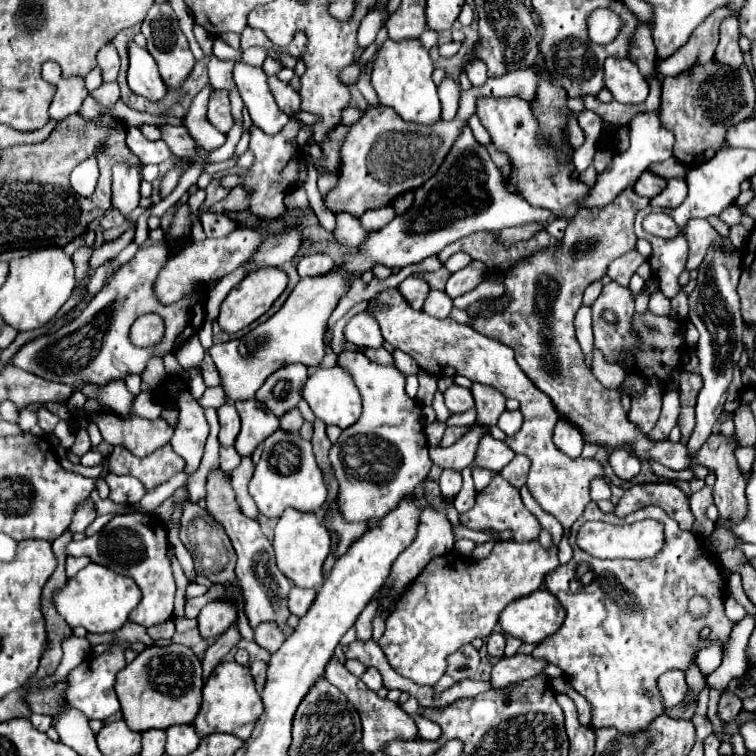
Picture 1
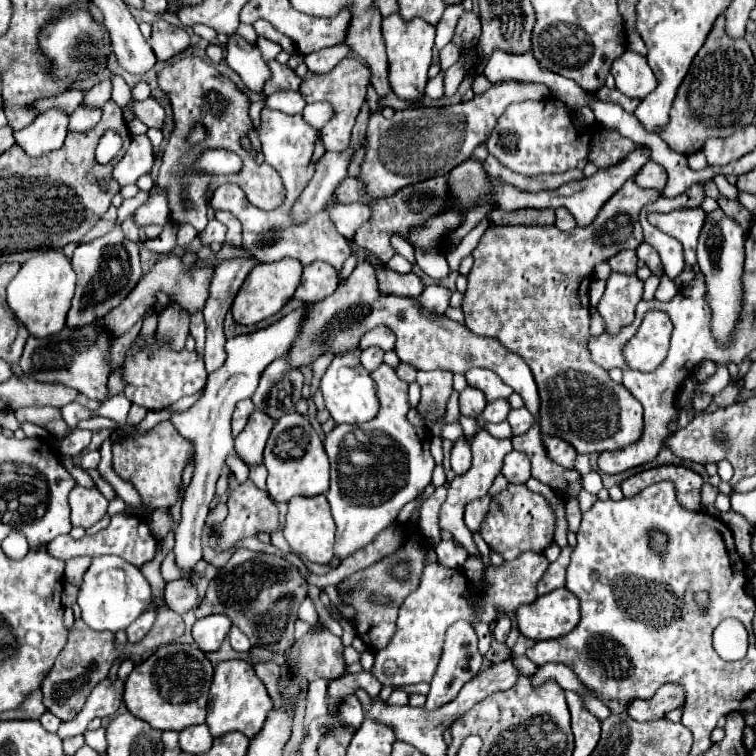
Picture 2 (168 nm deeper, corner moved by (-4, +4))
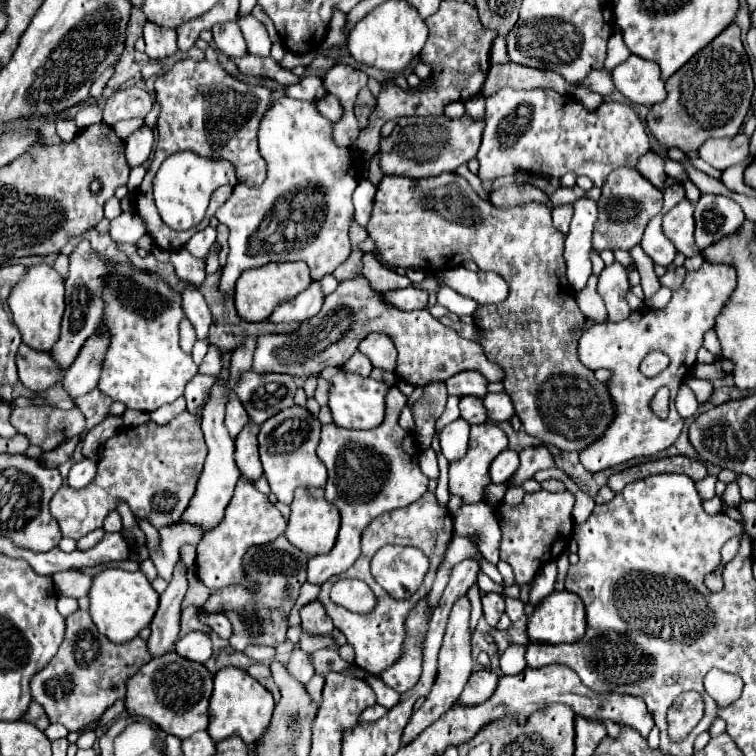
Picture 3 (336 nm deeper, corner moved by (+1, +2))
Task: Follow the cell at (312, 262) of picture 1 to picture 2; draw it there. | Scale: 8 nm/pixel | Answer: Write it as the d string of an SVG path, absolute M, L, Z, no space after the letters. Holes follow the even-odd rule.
M311 263L303 269L301 285L297 287L293 299L297 299L303 305L317 303L325 297L329 297L339 285L339 277L327 263Z

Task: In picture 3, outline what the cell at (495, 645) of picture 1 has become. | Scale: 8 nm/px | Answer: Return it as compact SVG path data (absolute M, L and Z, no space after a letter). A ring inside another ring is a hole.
M486 593L482 597L482 607L484 607L484 619L488 621L488 625L494 629L500 621L500 617L504 615L504 599L498 593Z

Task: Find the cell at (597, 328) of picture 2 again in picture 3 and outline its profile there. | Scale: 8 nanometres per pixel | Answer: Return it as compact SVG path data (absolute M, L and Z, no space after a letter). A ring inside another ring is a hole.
M592 275L586 283L586 287L582 291L578 291L578 305L580 305L580 311L588 317L588 319L594 319L596 323L604 323L608 317L606 317L606 307L600 299L600 295L596 293L596 283L598 283L598 277Z

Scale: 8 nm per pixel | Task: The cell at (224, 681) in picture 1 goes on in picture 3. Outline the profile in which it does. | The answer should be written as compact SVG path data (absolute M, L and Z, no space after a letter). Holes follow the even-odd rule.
M222 667L216 675L214 675L214 691L210 697L210 707L208 707L208 715L210 715L210 723L208 723L208 735L214 741L222 741L226 737L240 737L246 743L256 741L264 729L270 723L274 711L274 701L272 695L254 681L254 677L248 677L248 673L244 669L238 667Z

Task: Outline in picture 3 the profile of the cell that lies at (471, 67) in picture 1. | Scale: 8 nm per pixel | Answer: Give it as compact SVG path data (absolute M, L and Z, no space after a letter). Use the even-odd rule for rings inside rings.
M484 95L470 97L464 105L466 105L466 113L468 113L470 117L474 117L474 119L484 117L484 107L486 107L486 103L484 103Z

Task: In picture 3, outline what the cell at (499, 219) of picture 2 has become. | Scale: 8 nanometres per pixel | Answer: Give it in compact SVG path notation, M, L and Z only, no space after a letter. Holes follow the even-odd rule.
M512 185L512 187L502 187L494 193L490 193L490 201L496 205L496 207L516 207L516 205L526 205L526 203L544 203L544 205L550 205L550 199L544 191L536 189L536 187L530 187L530 185Z

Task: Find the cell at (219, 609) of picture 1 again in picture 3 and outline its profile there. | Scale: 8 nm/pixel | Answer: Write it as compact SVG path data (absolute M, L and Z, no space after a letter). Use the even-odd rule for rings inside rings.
M192 631L192 633L184 635L176 643L176 653L182 655L182 657L186 657L186 659L190 659L190 661L204 663L212 655L210 635L204 633L204 631Z

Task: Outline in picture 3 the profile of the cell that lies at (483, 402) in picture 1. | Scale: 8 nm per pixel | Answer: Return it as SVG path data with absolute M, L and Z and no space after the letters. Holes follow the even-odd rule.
M462 371L454 377L450 377L446 381L446 387L448 387L450 395L458 395L458 397L472 395L472 397L484 399L488 393L488 379L476 371Z

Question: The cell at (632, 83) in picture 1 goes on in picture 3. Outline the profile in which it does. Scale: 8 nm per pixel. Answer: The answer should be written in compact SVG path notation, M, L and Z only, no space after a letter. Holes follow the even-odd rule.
M630 55L624 63L612 69L612 81L616 89L634 105L652 107L654 103L660 103L666 97L658 65L636 55Z

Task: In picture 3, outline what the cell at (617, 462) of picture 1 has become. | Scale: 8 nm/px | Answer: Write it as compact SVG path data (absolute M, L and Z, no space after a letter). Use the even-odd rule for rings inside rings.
M704 263L698 271L686 275L682 287L674 291L670 303L664 309L642 307L632 311L630 317L624 321L606 321L602 325L594 325L580 337L580 361L586 367L606 367L614 371L612 381L606 385L616 403L616 417L598 441L580 451L580 463L590 473L604 471L634 457L658 455L678 439L684 419L678 415L674 407L674 397L690 367L696 363L696 353L704 345L706 331L714 329L716 315L728 303L728 297L732 297L732 289L736 289L734 265ZM652 349L664 351L670 357L670 365L660 375L648 379L640 373L638 365L642 357ZM664 385L670 389L670 413L666 419L660 419L654 415L650 401L656 395L656 391Z

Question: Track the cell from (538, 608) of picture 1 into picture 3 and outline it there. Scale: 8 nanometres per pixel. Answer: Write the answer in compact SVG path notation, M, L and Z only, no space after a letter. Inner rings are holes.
M554 591L528 615L528 639L534 643L574 643L586 631L584 603L570 591Z

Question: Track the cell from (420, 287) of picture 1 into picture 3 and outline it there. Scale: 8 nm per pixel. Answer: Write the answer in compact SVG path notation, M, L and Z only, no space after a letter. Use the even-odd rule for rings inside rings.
M374 253L362 255L362 263L364 263L364 267L362 267L364 277L370 281L372 289L378 291L378 293L388 293L388 291L392 291L392 289L404 289L404 287L412 285L408 277L398 275L394 269L382 265L382 263L374 257Z

